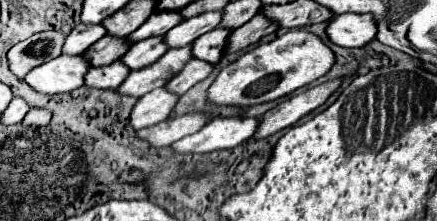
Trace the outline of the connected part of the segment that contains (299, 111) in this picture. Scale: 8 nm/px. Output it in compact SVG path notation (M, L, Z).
M346 76L336 78L336 80L328 80L328 82L318 84L310 90L298 94L298 96L292 96L292 98L280 102L276 108L272 108L270 112L266 112L262 116L262 124L260 124L260 128L256 130L256 134L252 138L260 140L260 138L266 138L270 134L276 134L278 130L294 126L300 118L304 118L312 110L320 108L340 88L344 78Z

